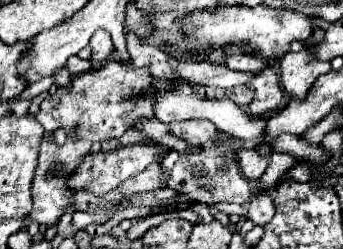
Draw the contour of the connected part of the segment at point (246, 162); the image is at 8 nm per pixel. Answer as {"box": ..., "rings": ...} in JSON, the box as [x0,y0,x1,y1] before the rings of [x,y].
{"box":[237,149,269,181],"rings":[[[239,149],[237,157],[239,157],[241,173],[243,173],[247,179],[251,179],[251,181],[259,179],[259,177],[263,175],[263,171],[267,169],[267,165],[269,165],[269,163],[267,163],[263,157],[259,157],[257,151],[253,151],[253,149]]]}

